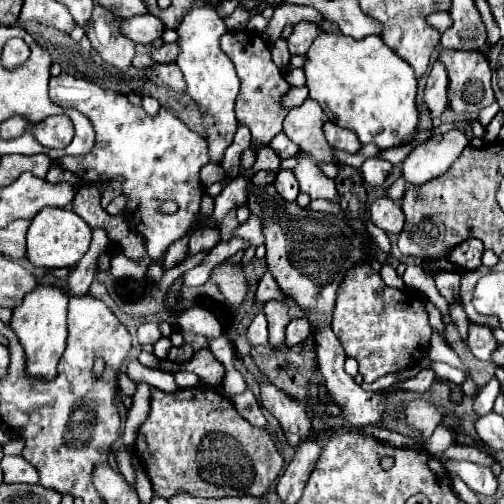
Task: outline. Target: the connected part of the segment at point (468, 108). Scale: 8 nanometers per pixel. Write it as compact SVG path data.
M445 50L439 58L445 64L449 74L449 106L453 108L453 112L463 116L475 116L481 108L491 106L495 102L495 96L491 90L491 68L483 54L463 52L463 50Z

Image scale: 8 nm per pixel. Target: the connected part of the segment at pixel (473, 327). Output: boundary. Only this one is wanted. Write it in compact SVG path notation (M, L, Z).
M469 322L469 332L467 332L467 344L473 352L475 358L479 360L489 360L491 352L497 348L497 342L493 338L493 332L489 326L481 326L481 324L473 324Z

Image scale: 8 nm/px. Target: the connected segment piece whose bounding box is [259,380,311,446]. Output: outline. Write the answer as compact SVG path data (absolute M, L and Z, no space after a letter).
M269 380L259 382L261 388L261 402L267 410L281 422L285 438L289 444L299 444L301 438L311 434L311 418L307 416L307 406L277 390Z

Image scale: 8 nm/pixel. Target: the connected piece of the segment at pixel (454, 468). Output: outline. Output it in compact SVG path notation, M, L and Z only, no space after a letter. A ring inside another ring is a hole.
M445 460L445 470L451 476L459 476L473 492L477 494L495 494L497 478L493 476L491 468L465 462L465 460Z

